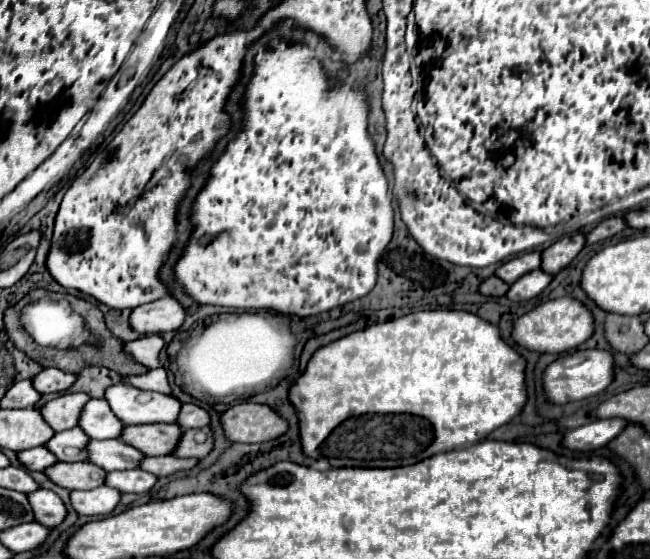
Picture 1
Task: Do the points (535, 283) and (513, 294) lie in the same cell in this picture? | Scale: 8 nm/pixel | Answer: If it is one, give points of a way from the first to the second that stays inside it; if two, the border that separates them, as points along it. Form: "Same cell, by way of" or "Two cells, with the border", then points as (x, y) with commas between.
Same cell, by way of (519, 285)

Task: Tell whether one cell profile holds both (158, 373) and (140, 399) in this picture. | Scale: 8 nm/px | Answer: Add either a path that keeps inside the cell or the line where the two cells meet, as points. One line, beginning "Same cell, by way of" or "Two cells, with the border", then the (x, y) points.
Two cells, with the border (122, 383), (129, 384), (134, 388), (140, 388), (140, 390), (149, 390), (154, 392), (161, 392), (162, 394), (171, 395)

